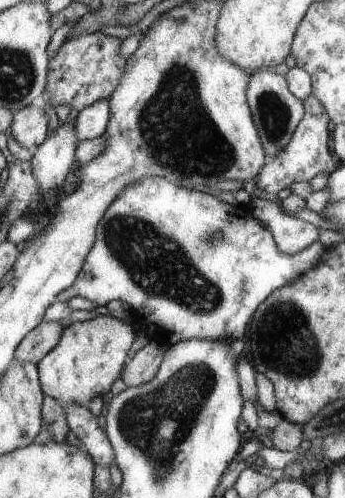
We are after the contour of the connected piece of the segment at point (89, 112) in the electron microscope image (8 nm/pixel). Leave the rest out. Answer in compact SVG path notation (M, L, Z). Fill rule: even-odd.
M103 100L80 111L73 123L77 137L83 141L103 137L109 121L111 121L110 101Z

